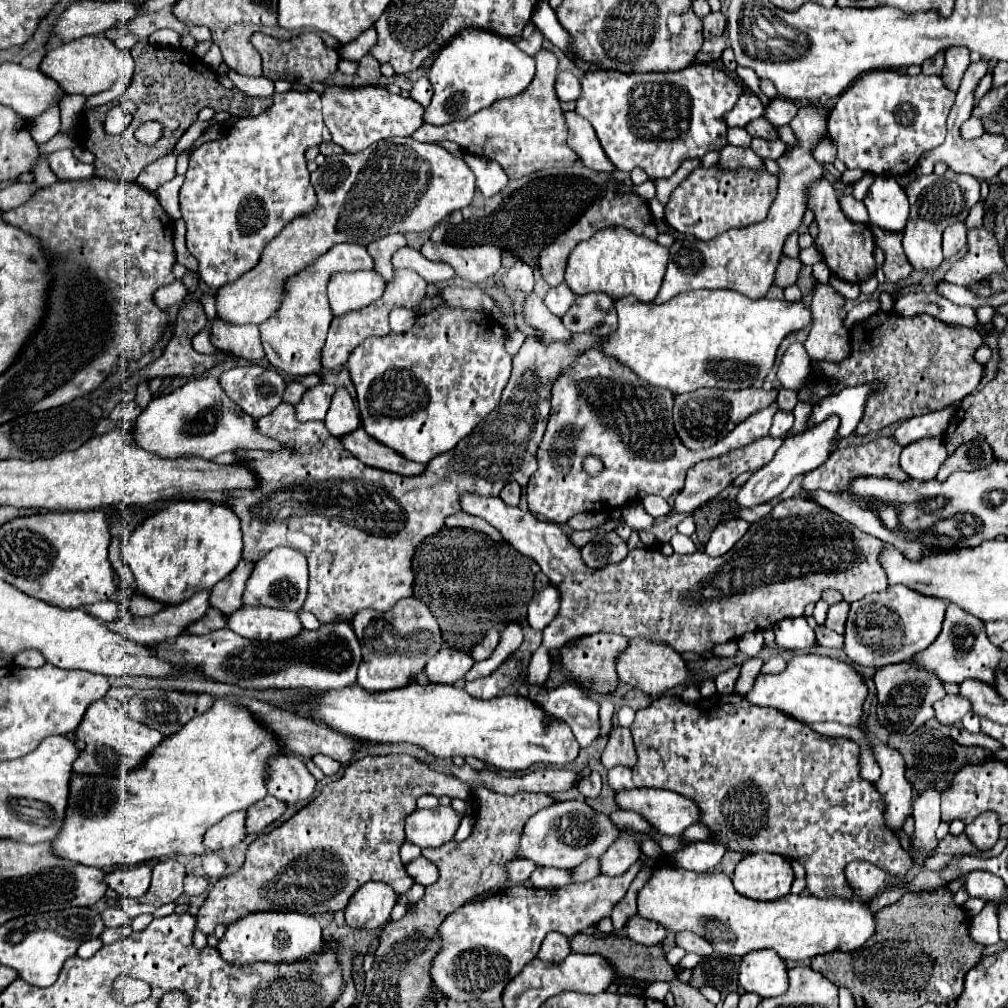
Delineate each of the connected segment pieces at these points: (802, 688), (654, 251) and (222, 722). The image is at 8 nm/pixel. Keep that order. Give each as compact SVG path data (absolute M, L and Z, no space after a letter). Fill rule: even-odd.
M793 655L787 661L787 669L777 675L757 675L753 689L745 695L745 699L753 705L771 707L783 711L803 723L821 723L835 721L843 725L857 725L863 715L863 701L867 695L867 687L861 681L861 675L831 657L821 655Z
M609 227L597 231L587 241L577 243L571 251L565 271L565 283L573 293L607 293L611 299L633 295L641 303L651 303L663 283L663 275L669 261L669 249L657 241L639 237L627 227Z
M217 699L213 707L193 717L181 731L165 737L133 771L127 775L81 775L73 773L69 783L69 801L65 821L55 839L51 839L51 853L55 857L69 859L79 865L91 867L113 867L113 865L141 865L149 859L163 855L201 855L203 867L209 877L221 877L225 863L221 857L211 857L211 851L203 847L203 833L219 823L233 811L245 811L253 803L261 801L267 791L263 785L265 761L273 753L283 753L283 747L273 735L257 725L253 715L239 705L231 705Z

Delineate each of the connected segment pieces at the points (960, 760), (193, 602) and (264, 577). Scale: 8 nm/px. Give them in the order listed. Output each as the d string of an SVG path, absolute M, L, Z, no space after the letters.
M919 727L911 735L891 733L887 745L901 753L901 757L905 761L905 777L907 777L909 785L913 787L915 795L921 795L927 789L935 789L939 793L945 793L951 787L959 769L963 769L965 765L987 761L993 757L993 753L989 749L985 749L985 747L961 747L953 739L949 739L943 731L933 729L933 727Z
M201 591L191 599L171 605L159 611L153 617L137 617L129 623L109 623L115 631L121 631L127 639L135 639L137 643L161 643L179 637L185 627L209 609L209 591Z
M277 547L255 563L251 577L247 579L243 603L299 611L303 607L305 597L307 597L307 559L305 555L301 555L297 549L291 549L291 547Z

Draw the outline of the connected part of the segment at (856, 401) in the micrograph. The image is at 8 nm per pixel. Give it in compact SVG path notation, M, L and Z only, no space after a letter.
M847 387L837 395L829 395L829 397L821 399L817 405L813 405L813 411L807 419L807 429L819 425L829 415L839 415L841 425L837 429L835 439L839 441L843 437L849 437L853 433L853 427L857 427L857 423L863 415L865 397L869 395L869 391L871 391L871 387Z

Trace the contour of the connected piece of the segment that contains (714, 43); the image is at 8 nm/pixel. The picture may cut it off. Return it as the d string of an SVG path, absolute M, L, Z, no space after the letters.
M711 37L711 39L705 39L703 47L699 49L697 53L697 59L695 63L713 63L713 61L719 61L723 49L727 47L727 41L725 37Z

